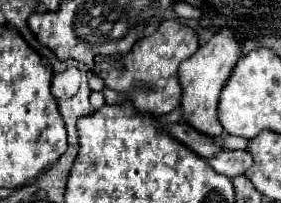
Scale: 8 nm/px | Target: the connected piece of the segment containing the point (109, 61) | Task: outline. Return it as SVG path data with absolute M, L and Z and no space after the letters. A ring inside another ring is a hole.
M177 19L163 21L163 25L159 25L159 29L151 37L139 39L139 43L135 45L135 49L131 49L131 53L123 57L97 55L93 71L105 81L109 89L129 95L129 99L135 103L139 111L149 111L153 115L165 115L181 105L181 85L177 79L177 69L197 49L199 49L199 39L191 27L179 23ZM135 81L137 83L145 81L147 85L153 87L153 91L149 93L141 91L141 87L135 87Z

